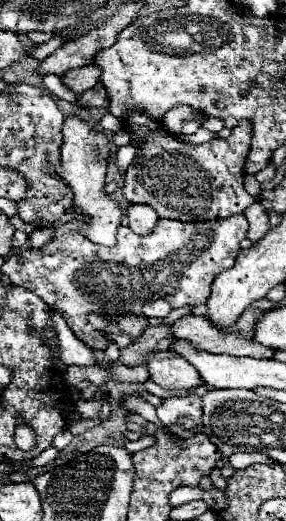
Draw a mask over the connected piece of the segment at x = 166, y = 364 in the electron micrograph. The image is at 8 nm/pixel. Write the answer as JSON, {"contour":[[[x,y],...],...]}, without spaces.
{"contour":[[[182,356],[152,358],[146,366],[150,372],[150,380],[162,388],[192,388],[202,384],[198,370],[182,360]]]}

